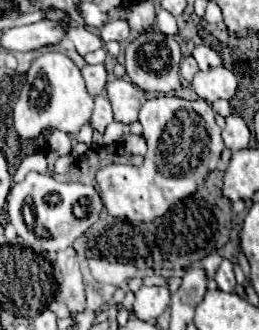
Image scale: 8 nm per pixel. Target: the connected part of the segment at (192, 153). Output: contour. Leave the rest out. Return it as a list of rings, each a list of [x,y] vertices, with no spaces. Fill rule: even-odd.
[[[154,97],[148,99],[140,113],[138,121],[144,127],[144,137],[148,143],[148,153],[144,157],[144,163],[140,167],[132,165],[108,165],[98,171],[96,181],[100,187],[100,197],[104,207],[110,215],[126,221],[152,221],[154,217],[162,217],[174,201],[180,201],[182,197],[188,197],[194,193],[206,179],[206,175],[216,169],[220,153],[224,149],[224,141],[220,137],[220,127],[214,121],[214,111],[204,99],[186,101],[180,97]]]

